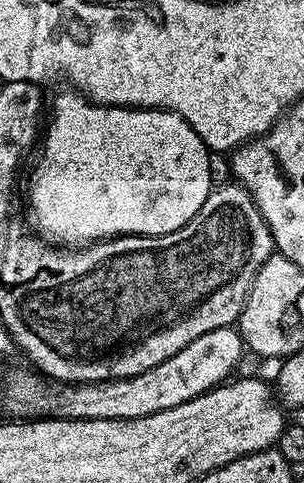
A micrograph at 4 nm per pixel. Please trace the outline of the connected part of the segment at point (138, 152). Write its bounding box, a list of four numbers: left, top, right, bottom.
[27,91,211,243]

